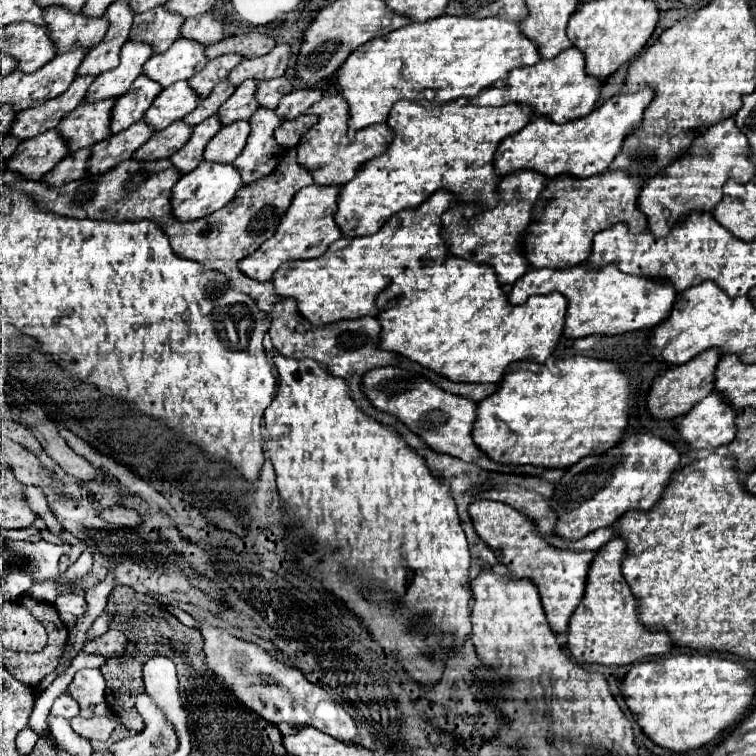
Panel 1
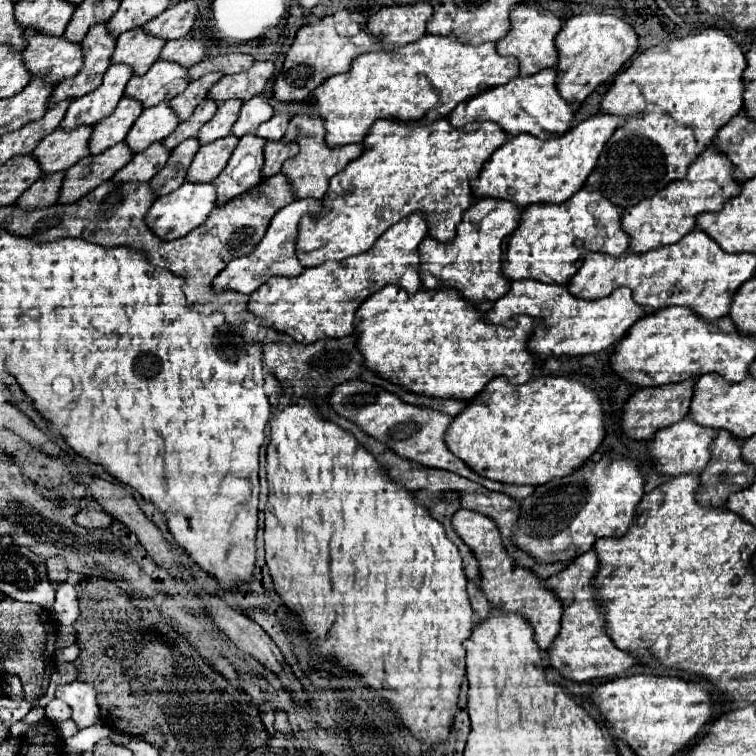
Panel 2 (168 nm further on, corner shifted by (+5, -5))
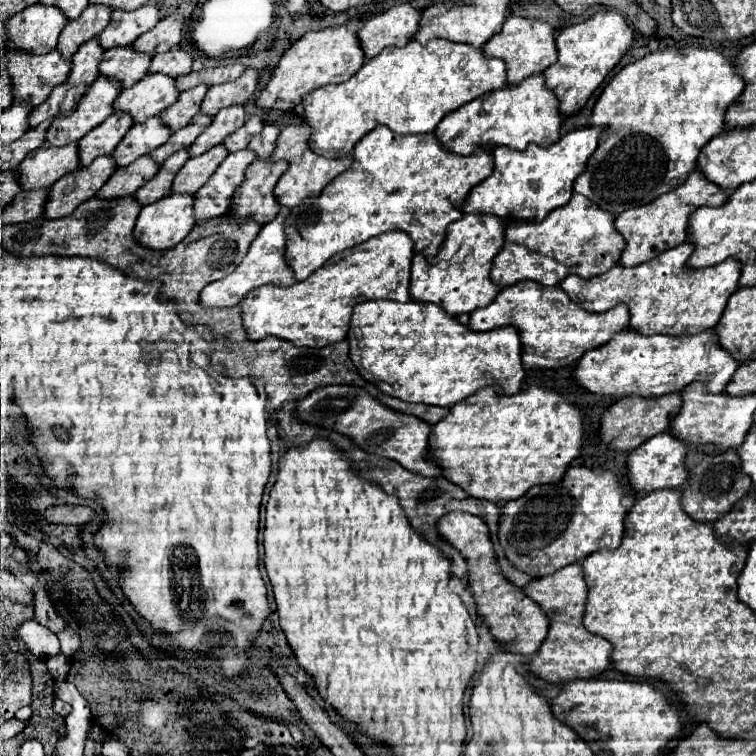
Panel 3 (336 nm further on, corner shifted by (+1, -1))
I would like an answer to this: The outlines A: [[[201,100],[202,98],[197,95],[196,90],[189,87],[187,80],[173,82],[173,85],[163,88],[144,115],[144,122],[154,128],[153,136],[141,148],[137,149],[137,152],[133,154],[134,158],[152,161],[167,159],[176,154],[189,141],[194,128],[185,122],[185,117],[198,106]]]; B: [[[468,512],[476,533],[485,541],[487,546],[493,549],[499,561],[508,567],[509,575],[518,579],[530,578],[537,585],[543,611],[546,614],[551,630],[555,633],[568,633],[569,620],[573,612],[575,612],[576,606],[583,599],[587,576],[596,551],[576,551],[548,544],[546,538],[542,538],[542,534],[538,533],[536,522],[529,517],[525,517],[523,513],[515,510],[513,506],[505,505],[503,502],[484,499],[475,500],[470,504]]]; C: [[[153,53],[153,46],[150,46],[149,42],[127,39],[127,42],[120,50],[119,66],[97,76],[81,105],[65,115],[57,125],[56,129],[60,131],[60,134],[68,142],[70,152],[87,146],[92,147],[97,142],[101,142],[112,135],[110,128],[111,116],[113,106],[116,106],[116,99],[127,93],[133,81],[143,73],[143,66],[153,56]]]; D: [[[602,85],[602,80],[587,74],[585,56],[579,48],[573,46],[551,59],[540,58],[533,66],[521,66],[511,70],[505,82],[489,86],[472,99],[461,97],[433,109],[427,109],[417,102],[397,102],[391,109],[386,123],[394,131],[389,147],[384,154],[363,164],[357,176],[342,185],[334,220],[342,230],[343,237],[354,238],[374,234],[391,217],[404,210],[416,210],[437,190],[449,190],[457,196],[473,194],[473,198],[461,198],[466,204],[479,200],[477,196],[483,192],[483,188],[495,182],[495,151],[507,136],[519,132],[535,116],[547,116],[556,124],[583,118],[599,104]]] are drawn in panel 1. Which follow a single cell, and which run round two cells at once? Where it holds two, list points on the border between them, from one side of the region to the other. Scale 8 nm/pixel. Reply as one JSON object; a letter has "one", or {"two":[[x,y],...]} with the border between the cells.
{"A":{"two":[[184,119],[176,119],[162,129],[154,131]]},"B":"one","C":{"two":[[116,98],[105,97],[94,101],[85,99]]},"D":{"two":[[472,99],[475,104],[486,106],[524,103],[535,115]]}}

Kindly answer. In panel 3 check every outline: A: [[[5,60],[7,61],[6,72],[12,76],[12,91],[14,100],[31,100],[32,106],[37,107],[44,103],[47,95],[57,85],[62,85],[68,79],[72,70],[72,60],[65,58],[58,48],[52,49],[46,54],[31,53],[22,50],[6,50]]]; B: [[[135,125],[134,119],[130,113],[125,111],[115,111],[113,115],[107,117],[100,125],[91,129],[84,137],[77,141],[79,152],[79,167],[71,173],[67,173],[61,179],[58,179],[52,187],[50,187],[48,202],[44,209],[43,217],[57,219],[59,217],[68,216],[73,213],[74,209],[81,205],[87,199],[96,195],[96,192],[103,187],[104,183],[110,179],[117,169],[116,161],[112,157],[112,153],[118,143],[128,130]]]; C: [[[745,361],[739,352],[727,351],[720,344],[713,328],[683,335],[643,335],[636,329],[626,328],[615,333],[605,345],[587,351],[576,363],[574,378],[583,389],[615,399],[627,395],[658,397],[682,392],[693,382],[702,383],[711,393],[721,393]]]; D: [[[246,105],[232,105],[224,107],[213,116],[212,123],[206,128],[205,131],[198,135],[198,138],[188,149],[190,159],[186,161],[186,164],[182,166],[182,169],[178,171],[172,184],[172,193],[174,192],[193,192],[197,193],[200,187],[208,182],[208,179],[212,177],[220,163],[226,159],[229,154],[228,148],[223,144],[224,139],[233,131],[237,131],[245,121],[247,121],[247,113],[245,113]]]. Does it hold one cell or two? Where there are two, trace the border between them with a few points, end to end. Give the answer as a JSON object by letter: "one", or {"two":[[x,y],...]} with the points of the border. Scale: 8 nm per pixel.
{"A":"one","B":{"two":[[111,154],[101,154],[90,164],[79,166]]},"C":"one","D":{"two":[[222,144],[211,146],[191,157]]}}

